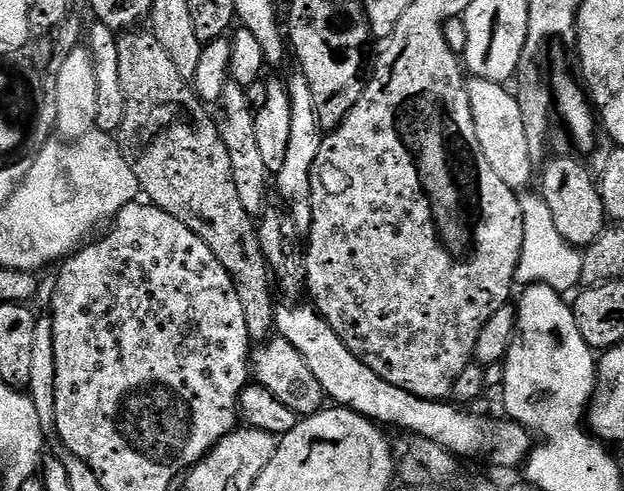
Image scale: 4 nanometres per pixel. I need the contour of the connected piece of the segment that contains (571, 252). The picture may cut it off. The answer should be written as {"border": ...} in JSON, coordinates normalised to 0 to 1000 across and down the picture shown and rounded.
{"border":[[[841,389],[833,409],[840,440],[840,505],[827,546],[825,576],[837,587],[881,582],[896,595],[918,593],[933,574],[933,509],[917,499],[897,473],[897,464],[891,464],[891,448],[885,448],[883,426],[867,393]]]}

